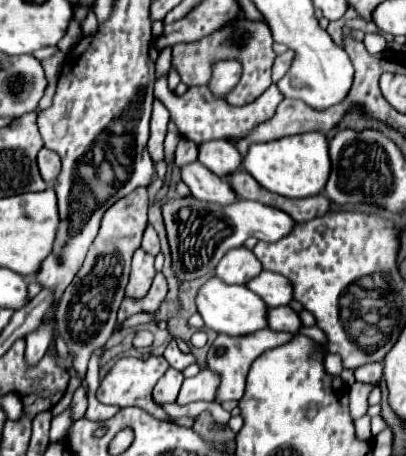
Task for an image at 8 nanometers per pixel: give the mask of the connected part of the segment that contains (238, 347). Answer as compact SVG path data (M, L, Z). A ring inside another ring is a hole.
M255 331L255 335L239 335L239 337L229 337L229 335L217 335L217 339L213 341L209 355L207 355L207 367L213 369L215 373L219 373L221 377L221 385L217 389L217 399L215 401L229 401L233 398L242 398L245 393L245 379L249 373L251 363L263 355L265 351L277 347L277 345L285 345L289 343L289 339L293 339L295 335L289 333L279 333L279 331Z

